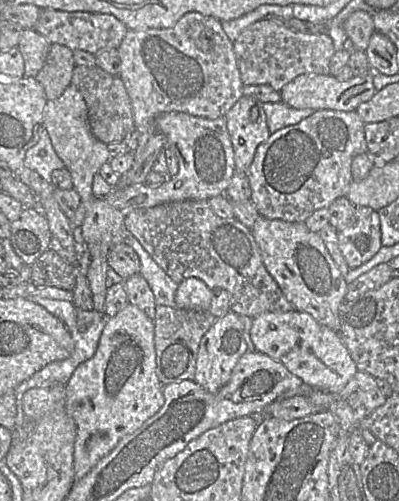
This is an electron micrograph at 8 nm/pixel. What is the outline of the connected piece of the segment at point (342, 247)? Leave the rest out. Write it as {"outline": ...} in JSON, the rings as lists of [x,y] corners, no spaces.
{"outline":[[[356,207],[349,224],[338,232],[338,247],[350,269],[369,261],[382,247],[377,210]]]}

